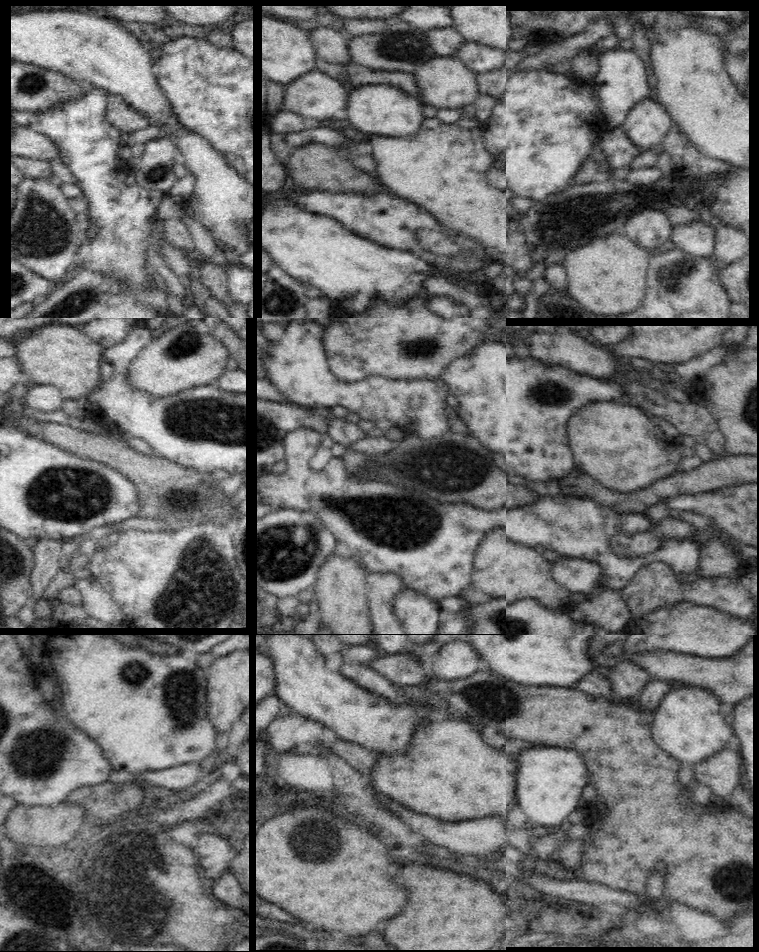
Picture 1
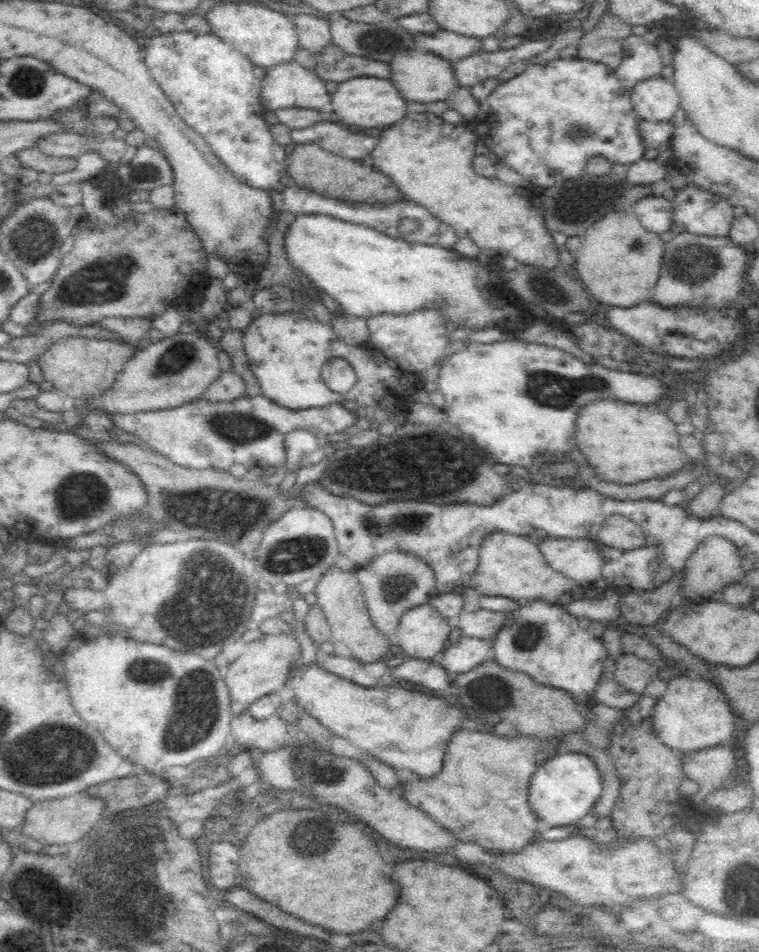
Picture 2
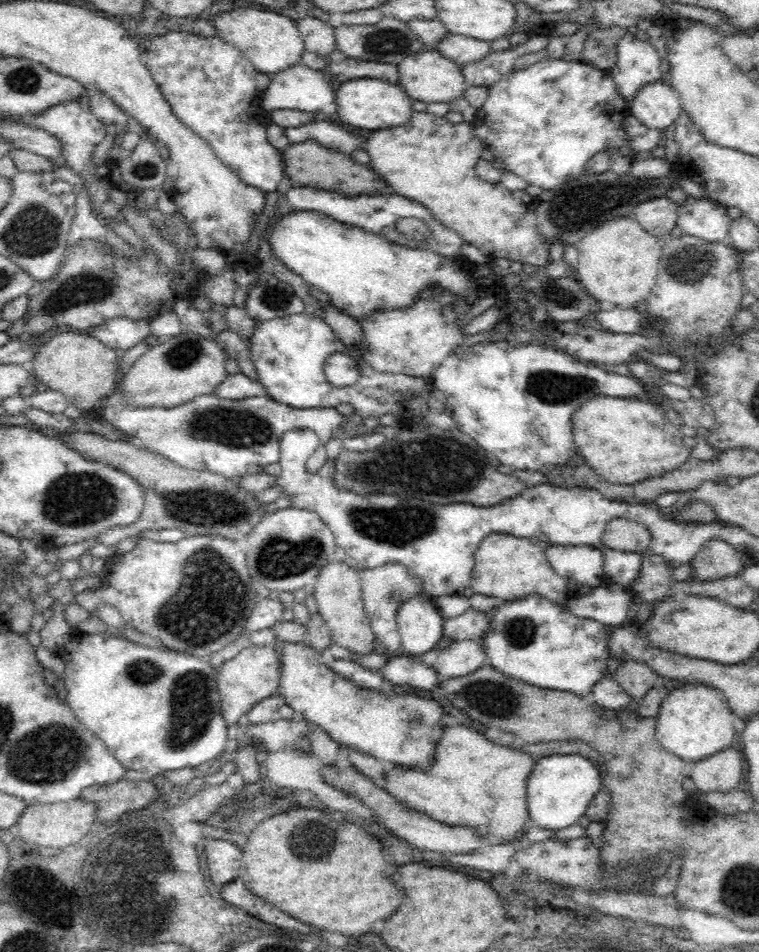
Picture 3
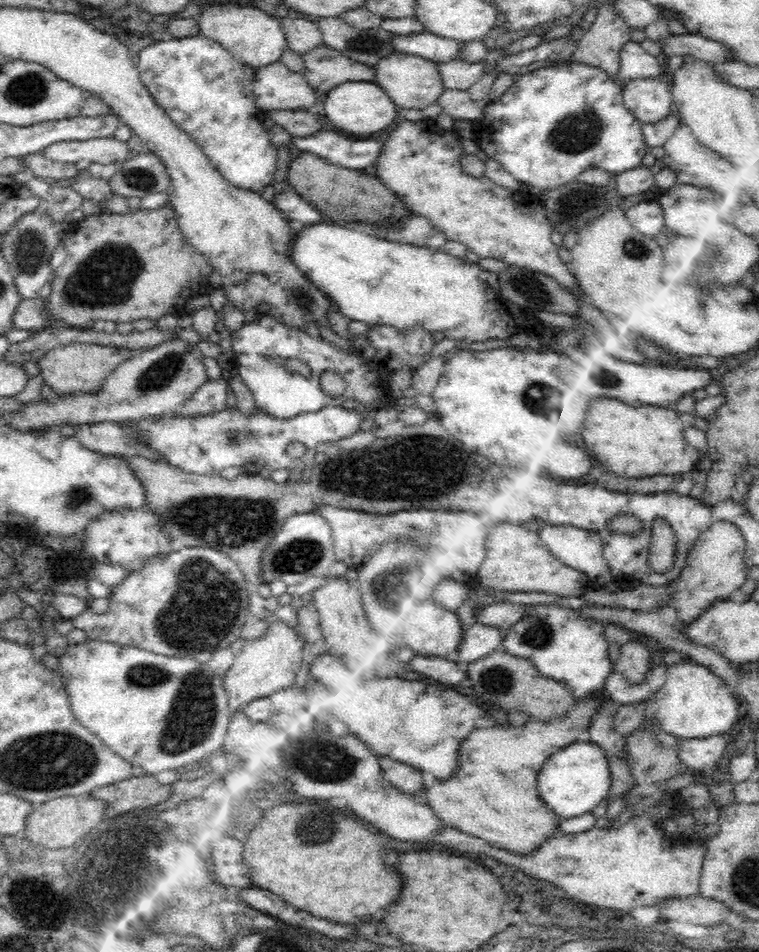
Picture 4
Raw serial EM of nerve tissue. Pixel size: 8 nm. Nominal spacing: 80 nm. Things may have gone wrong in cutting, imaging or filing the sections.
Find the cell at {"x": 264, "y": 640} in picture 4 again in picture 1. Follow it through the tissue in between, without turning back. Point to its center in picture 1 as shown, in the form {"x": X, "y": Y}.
{"x": 234, "y": 680}

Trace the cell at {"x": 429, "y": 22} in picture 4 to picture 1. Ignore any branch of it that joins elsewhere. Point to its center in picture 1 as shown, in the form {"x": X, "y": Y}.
{"x": 484, "y": 20}

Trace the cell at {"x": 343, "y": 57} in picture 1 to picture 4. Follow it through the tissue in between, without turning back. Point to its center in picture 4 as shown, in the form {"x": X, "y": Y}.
{"x": 303, "y": 35}

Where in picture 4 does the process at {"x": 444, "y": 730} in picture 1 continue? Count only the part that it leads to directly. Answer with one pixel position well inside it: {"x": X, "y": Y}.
{"x": 493, "y": 795}

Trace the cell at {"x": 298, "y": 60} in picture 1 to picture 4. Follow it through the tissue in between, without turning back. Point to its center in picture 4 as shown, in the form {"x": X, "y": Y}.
{"x": 253, "y": 37}

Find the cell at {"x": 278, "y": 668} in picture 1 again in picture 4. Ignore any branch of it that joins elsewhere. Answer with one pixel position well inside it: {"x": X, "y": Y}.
{"x": 408, "y": 721}

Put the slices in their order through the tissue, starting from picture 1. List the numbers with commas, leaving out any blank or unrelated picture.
1, 3, 2, 4

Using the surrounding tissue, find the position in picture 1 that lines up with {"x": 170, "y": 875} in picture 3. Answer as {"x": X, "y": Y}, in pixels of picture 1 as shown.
{"x": 165, "y": 873}

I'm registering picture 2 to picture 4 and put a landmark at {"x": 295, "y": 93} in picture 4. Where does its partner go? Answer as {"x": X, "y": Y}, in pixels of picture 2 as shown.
{"x": 300, "y": 87}

